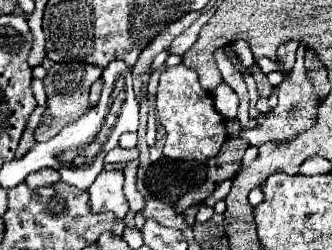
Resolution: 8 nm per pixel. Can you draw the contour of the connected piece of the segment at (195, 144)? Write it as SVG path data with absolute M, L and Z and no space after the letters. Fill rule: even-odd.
M185 65L167 67L161 73L155 109L157 109L157 117L163 125L163 129L167 131L167 141L165 141L165 149L163 149L165 157L195 159L199 163L205 163L205 161L217 157L221 145L227 139L225 121L215 111L211 93L199 85L195 71L187 69Z

